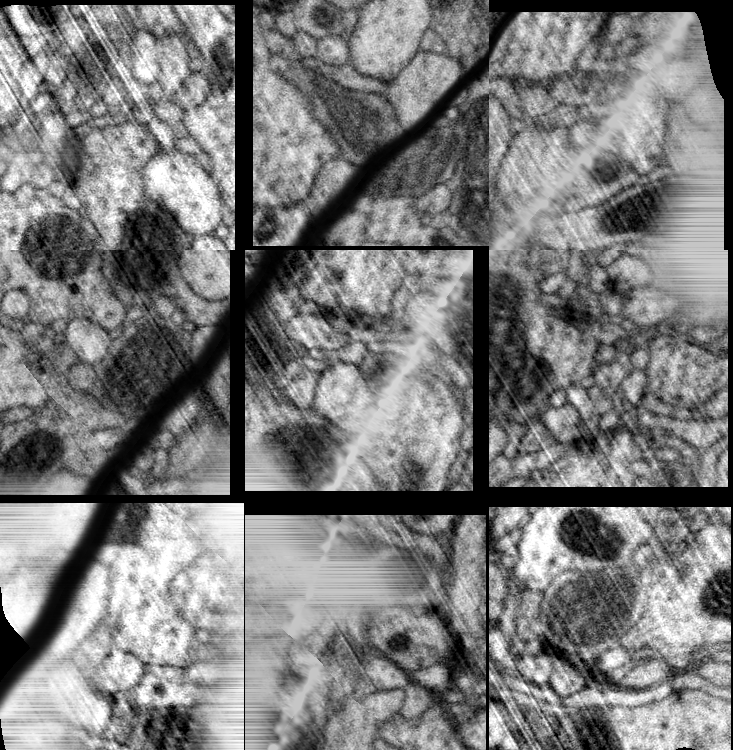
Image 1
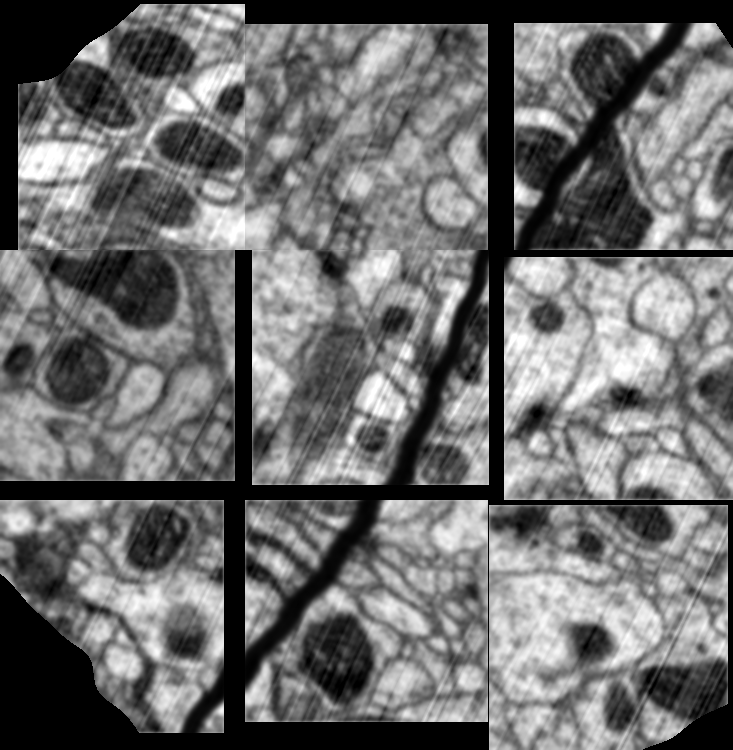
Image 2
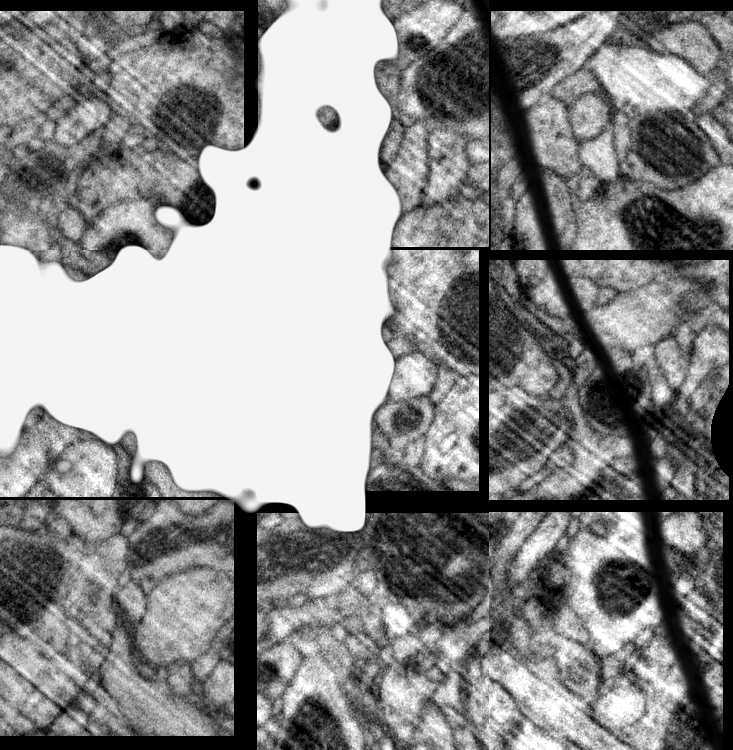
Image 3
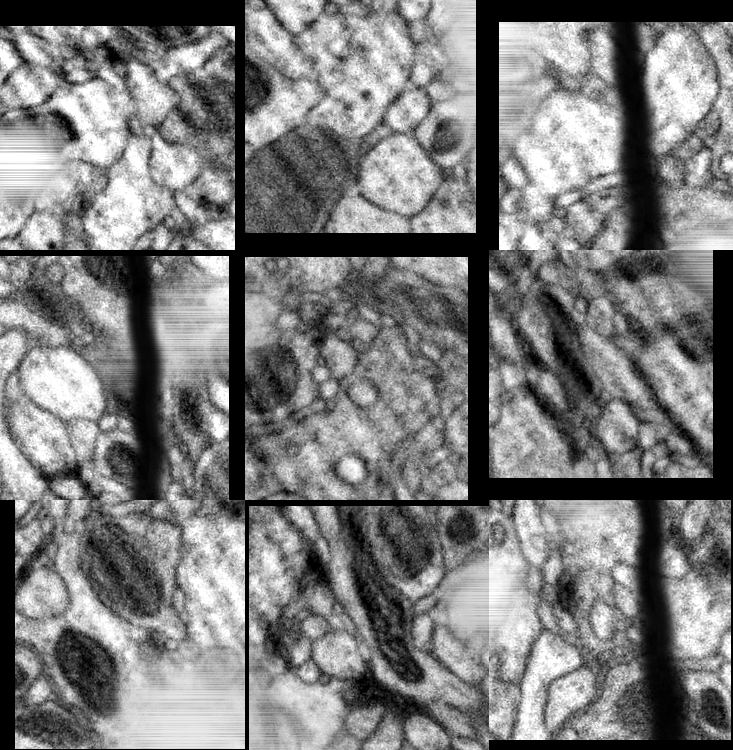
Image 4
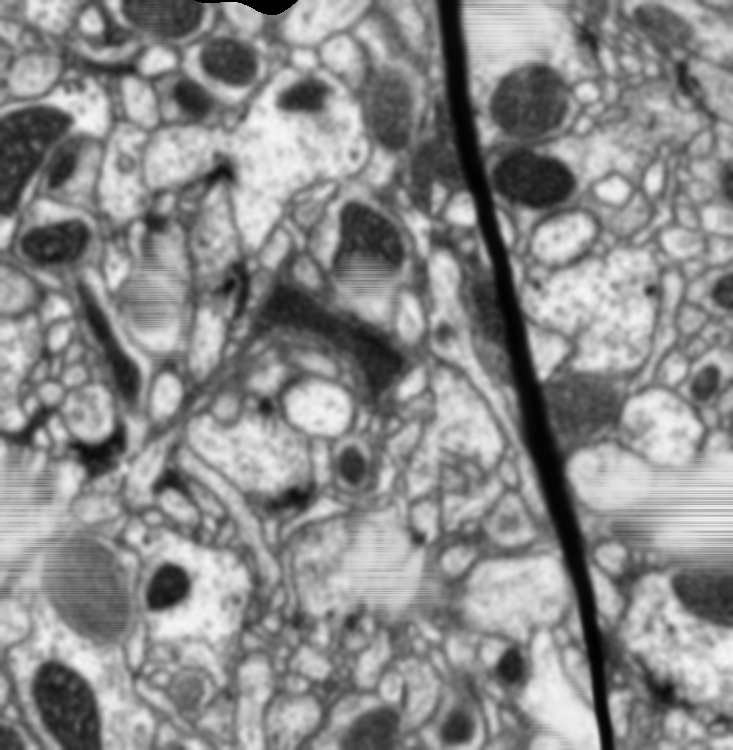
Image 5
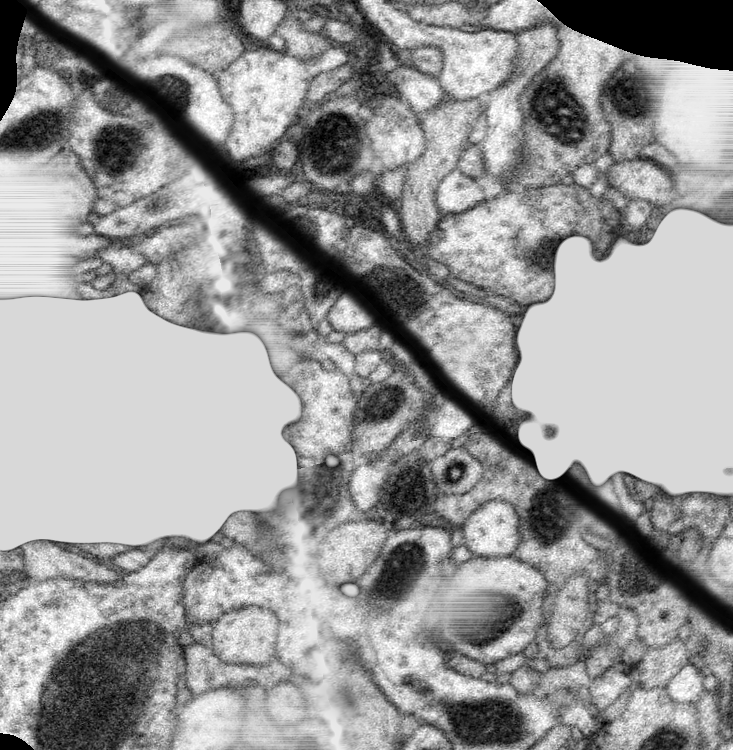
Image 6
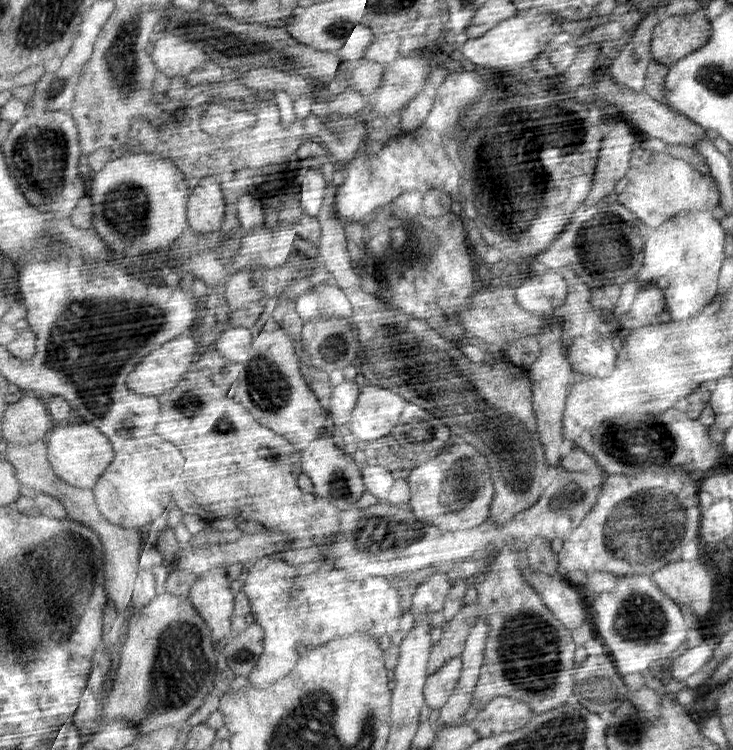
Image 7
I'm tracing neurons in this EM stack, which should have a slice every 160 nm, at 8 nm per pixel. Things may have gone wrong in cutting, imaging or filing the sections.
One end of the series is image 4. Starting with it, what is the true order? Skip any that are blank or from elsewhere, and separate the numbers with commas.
4, 5, 1, 3, 6, 2, 7

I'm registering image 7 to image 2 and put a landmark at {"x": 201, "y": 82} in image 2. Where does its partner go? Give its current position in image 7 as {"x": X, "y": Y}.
{"x": 365, "y": 37}

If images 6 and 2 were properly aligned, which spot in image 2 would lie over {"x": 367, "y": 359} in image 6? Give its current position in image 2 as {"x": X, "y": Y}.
{"x": 397, "y": 358}

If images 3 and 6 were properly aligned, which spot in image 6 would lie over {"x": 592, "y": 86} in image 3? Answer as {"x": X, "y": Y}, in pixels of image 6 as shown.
{"x": 683, "y": 187}

